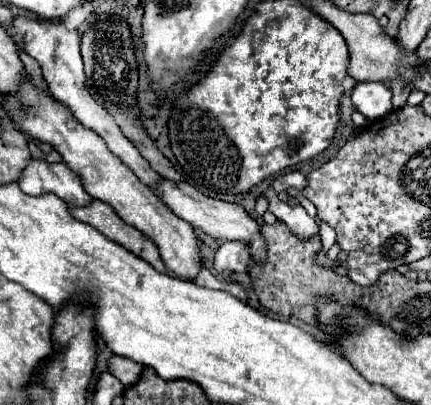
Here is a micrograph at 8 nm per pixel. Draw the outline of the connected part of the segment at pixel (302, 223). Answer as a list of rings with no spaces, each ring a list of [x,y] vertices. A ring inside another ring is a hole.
[[[267,188],[263,192],[263,196],[269,200],[269,212],[273,212],[277,216],[277,220],[281,220],[283,224],[289,226],[289,230],[301,238],[301,240],[309,240],[309,238],[319,238],[319,226],[315,224],[315,220],[305,212],[305,208],[297,206],[291,208],[289,204],[281,202],[277,198],[277,192],[273,192],[273,188]]]

